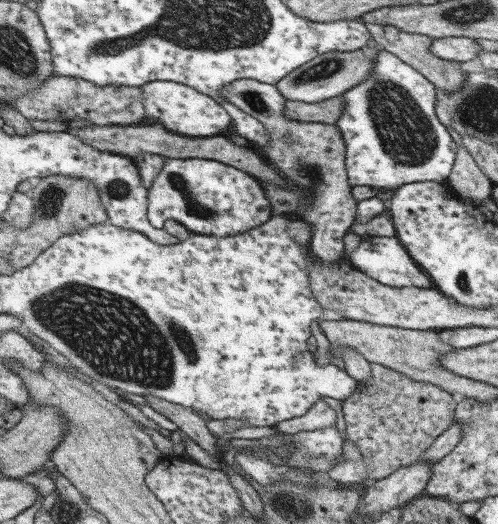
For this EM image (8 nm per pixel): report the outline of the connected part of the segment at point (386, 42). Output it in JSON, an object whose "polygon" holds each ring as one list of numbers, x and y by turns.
{"polygon":[[366,24,366,30,370,32,374,44,378,46,378,50,382,52,390,52,394,56,398,56,400,62,406,62,406,66,410,66,412,70,416,70,418,74,422,74,422,78,426,78,430,84,434,84,434,88,438,88,444,94,454,94,458,90,462,90,464,82,466,82,466,74,460,70,458,62,450,62,450,60,440,60,430,52,430,46,434,40,430,40,428,36,418,36,418,34,406,34,396,30,394,26,382,26,382,24]]}

